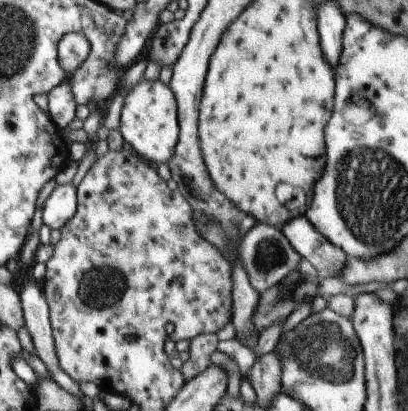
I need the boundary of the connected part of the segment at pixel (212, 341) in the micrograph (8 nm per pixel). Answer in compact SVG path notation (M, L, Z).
M202 334L191 340L189 359L180 370L185 382L194 379L212 365L211 355L218 349L219 343L216 334Z

